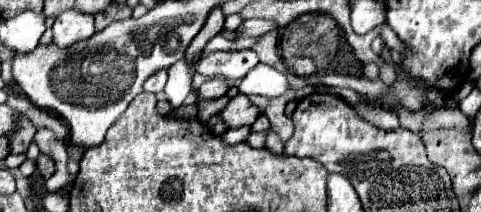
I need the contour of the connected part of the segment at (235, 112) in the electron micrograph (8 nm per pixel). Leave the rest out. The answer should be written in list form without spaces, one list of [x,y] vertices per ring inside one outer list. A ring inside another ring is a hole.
[[[238,94],[234,96],[224,110],[220,110],[216,114],[218,118],[222,118],[222,122],[228,126],[228,128],[240,128],[240,126],[250,126],[254,124],[254,120],[260,116],[260,110],[250,102],[248,96],[244,94]]]

